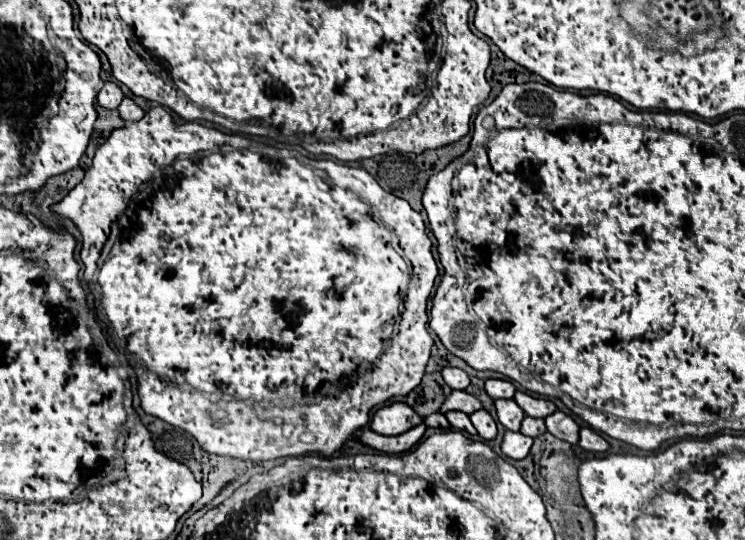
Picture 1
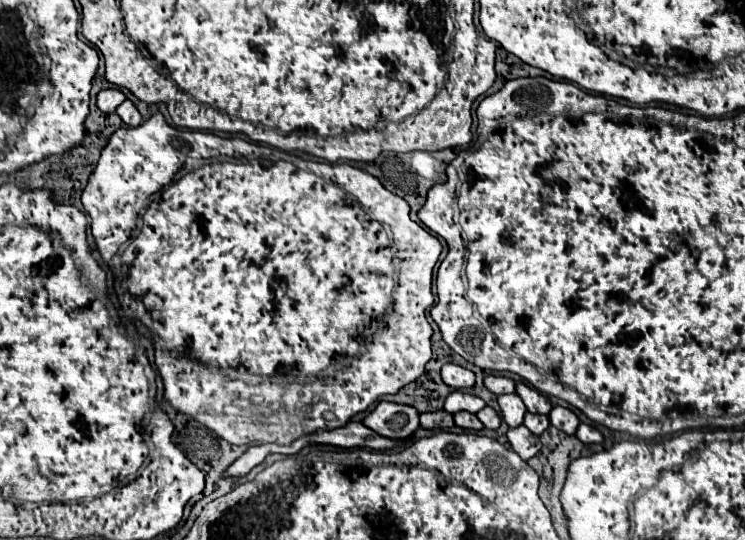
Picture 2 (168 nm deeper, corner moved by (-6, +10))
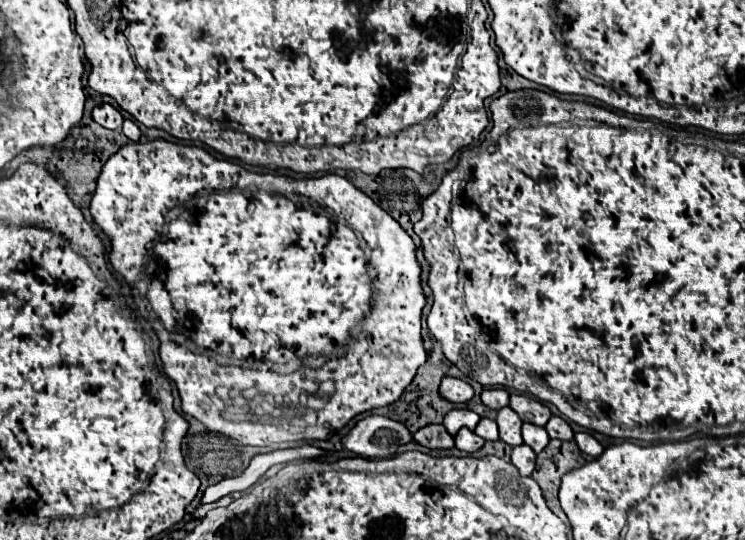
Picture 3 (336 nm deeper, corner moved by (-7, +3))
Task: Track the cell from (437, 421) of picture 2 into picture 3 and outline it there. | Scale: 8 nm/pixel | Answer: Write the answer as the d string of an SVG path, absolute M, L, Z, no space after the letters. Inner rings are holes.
M441 424L425 426L419 432L413 434L413 440L429 450L449 450L453 448L453 438L447 434L447 430L441 428Z

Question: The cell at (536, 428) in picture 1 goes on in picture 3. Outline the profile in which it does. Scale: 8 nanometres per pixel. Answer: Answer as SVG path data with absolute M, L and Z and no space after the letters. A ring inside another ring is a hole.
M523 424L523 444L527 444L535 454L539 454L547 442L549 442L549 436L547 436L547 430L541 428L541 426L533 426L533 424Z

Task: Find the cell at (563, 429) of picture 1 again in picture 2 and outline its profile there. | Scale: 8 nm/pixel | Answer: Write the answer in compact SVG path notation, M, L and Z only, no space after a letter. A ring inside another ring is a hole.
M556 405L550 411L550 421L552 421L552 425L556 429L560 429L560 431L564 431L568 435L574 435L576 429L578 429L578 425L580 425L580 419L576 417L576 413L572 413L570 409L560 407L560 405Z

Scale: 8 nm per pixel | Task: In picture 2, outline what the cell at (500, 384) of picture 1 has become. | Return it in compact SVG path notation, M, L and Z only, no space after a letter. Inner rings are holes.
M488 375L484 377L484 385L494 393L494 395L502 395L502 393L514 393L514 381L502 375Z

